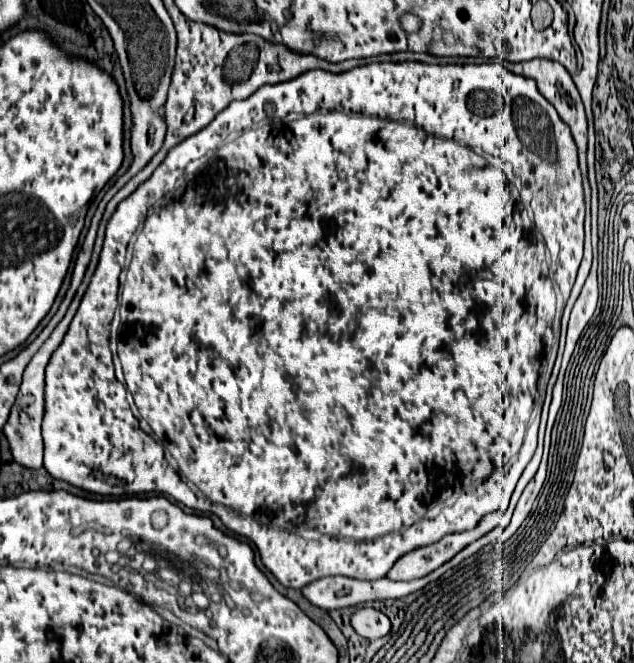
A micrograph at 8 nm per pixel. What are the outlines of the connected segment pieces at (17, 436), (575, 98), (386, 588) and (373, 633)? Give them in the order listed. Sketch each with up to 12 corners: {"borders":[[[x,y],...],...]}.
{"borders":[[[85,280],[65,318],[31,358],[3,428],[13,460],[43,466],[43,372],[81,302]],[[551,60],[507,66],[537,82],[571,128],[587,176],[587,118],[569,72]],[[333,576],[301,592],[313,606],[335,610],[371,600],[405,598],[425,586],[389,578],[361,582]],[[357,608],[351,626],[367,640],[391,630],[389,618],[375,608]]]}

